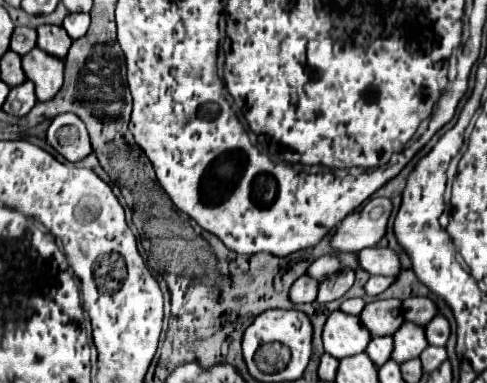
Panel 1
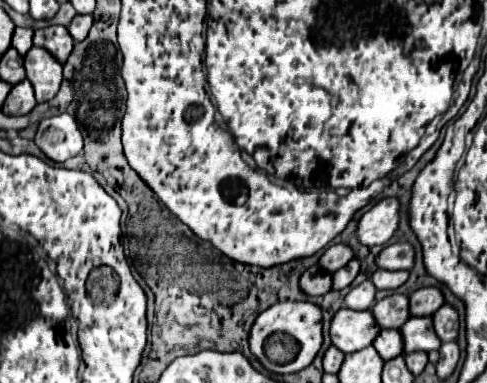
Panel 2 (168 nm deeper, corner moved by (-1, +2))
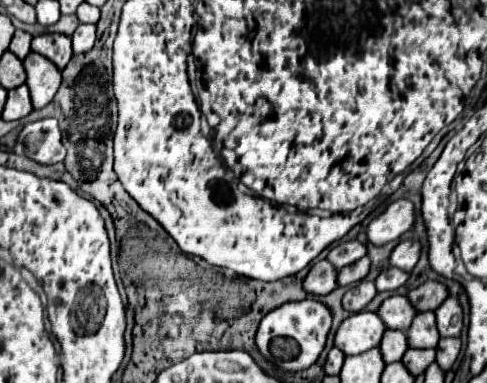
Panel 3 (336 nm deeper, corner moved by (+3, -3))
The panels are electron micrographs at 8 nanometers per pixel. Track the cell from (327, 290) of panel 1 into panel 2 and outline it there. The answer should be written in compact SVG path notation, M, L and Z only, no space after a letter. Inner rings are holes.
M353 258L347 266L343 266L341 270L337 270L333 274L333 290L347 288L355 280L355 276L359 274L359 268L361 268L361 262L357 258Z

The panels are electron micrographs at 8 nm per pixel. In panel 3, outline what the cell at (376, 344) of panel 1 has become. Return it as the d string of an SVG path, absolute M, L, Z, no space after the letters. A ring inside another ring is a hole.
M387 329L383 333L383 339L379 343L381 349L381 357L385 363L393 363L393 361L401 361L403 353L407 351L407 335L403 331L391 331Z

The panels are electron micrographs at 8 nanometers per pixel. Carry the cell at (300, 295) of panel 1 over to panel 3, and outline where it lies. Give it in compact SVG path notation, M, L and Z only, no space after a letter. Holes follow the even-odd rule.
M317 261L303 281L309 295L327 295L337 287L337 271L329 261Z

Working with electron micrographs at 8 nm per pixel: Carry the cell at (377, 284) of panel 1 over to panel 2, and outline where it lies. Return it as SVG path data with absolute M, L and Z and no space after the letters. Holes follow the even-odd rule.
M377 270L371 276L373 284L377 286L377 290L395 290L401 284L405 284L407 278L409 278L407 270L395 270L395 272L391 272L391 270Z

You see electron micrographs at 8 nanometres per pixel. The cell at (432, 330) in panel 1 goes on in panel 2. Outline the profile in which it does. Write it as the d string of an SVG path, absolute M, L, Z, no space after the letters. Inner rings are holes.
M451 304L441 306L433 314L433 322L435 322L435 332L441 338L441 342L449 342L449 340L457 338L457 334L459 334L459 314Z

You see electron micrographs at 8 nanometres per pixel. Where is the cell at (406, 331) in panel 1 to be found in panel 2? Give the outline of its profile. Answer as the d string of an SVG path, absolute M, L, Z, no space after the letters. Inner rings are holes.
M429 316L409 318L407 324L401 326L401 334L405 340L405 352L415 352L415 350L431 352L431 350L439 350L441 346L441 340L437 338L433 328L433 318Z

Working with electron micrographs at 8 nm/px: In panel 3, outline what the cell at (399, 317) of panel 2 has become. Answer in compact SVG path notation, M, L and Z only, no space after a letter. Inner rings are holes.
M393 295L393 297L385 299L377 311L377 315L381 317L381 321L385 323L387 329L399 329L399 331L409 329L415 313L417 311L409 303L409 299L403 295Z

